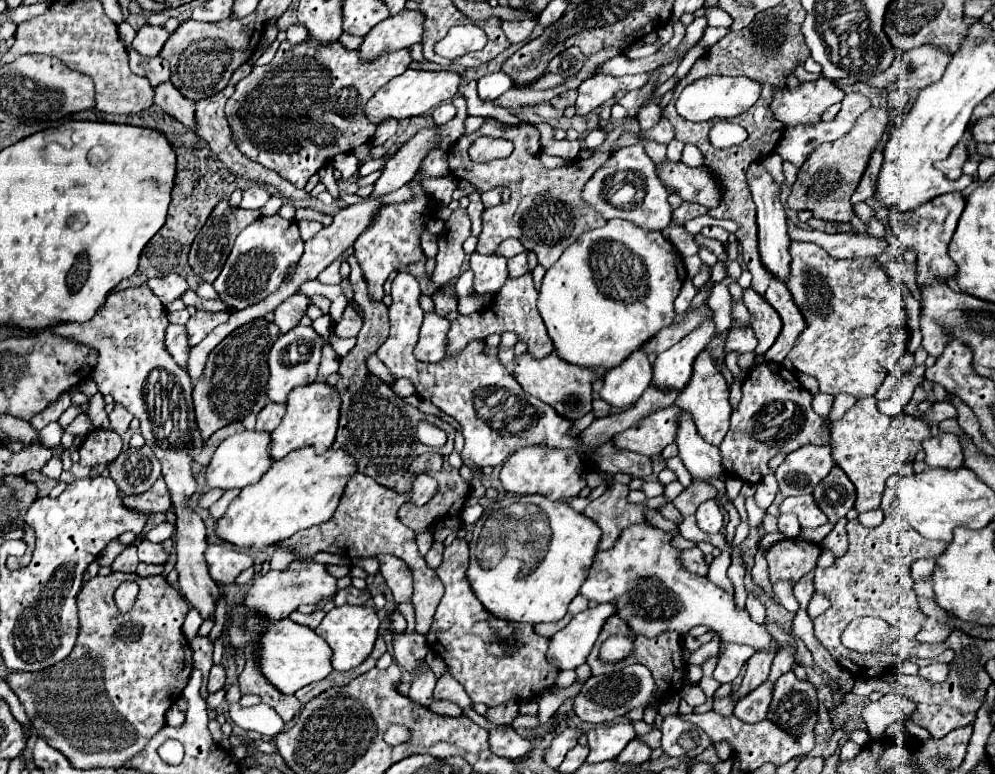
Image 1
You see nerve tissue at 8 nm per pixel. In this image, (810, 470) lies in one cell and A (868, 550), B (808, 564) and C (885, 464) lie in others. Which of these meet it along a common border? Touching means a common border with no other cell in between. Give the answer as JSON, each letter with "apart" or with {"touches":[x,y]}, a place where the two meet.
{"A":"apart","B":"apart","C":{"touches":[831,455]}}

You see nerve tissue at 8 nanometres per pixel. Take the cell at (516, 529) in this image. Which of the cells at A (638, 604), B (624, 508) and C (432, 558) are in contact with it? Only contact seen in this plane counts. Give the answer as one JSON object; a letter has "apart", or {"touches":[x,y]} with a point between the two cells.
{"A":{"touches":[588,571]},"B":{"touches":[598,526]},"C":"apart"}

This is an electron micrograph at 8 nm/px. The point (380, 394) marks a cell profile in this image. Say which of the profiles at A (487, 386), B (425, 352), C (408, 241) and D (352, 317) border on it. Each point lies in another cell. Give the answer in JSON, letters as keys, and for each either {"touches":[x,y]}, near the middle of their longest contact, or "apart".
{"A":{"touches":[387,332]},"B":"apart","C":{"touches":[365,279]},"D":{"touches":[362,324]}}

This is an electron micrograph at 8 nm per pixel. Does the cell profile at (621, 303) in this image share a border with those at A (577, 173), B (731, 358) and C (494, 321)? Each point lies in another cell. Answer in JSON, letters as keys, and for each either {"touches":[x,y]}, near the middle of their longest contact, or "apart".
{"A":{"touches":[574,241]},"B":"apart","C":{"touches":[544,323]}}

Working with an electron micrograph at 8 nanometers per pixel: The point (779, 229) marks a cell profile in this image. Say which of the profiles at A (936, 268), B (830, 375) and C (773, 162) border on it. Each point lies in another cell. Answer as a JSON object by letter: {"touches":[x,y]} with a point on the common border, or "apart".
{"A":"apart","B":{"touches":[789,260]},"C":{"touches":[769,174]}}

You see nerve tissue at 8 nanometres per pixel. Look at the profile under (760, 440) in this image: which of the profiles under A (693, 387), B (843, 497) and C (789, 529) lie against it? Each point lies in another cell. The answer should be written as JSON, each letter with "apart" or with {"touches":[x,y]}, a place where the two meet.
{"A":{"touches":[728,428]},"B":"apart","C":"apart"}

